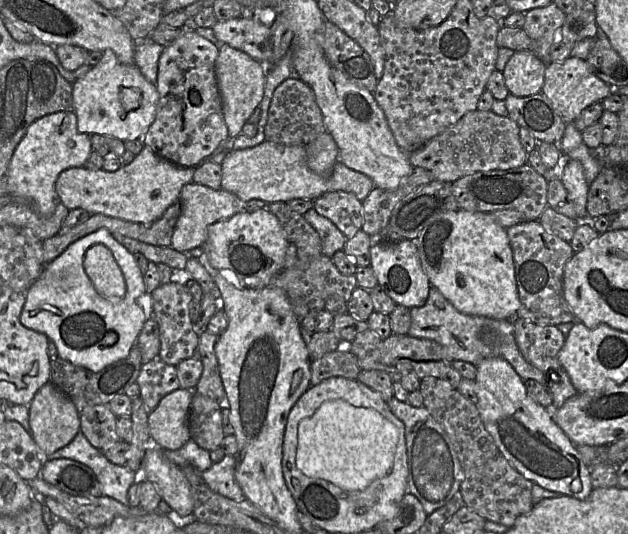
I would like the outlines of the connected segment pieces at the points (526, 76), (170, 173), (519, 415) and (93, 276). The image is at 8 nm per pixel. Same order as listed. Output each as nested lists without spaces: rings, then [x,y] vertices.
[[[531,50],[515,51],[502,70],[509,93],[517,97],[540,93],[547,64]]]
[[[144,146],[132,162],[116,171],[85,166],[65,169],[55,182],[55,191],[59,201],[69,210],[82,208],[91,214],[134,222],[153,222],[170,205],[179,201],[183,186],[193,182],[194,168],[178,166],[158,156],[149,146]]]
[[[500,357],[485,358],[476,367],[476,406],[499,454],[527,480],[561,495],[585,500],[593,490],[590,468],[545,407],[528,395],[525,380]]]
[[[97,244],[90,247],[85,253],[83,267],[101,295],[110,299],[120,299],[125,295],[123,273],[106,246]]]

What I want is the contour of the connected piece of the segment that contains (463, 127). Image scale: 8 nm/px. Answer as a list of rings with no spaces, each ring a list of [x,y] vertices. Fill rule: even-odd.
[[[476,109],[410,153],[409,162],[414,168],[428,170],[434,180],[450,183],[476,172],[513,169],[527,164],[528,153],[520,142],[519,132],[520,126],[508,116]]]

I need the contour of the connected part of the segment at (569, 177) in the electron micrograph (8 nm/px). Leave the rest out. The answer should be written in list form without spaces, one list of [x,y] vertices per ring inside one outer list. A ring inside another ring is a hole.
[[[561,155],[562,175],[561,182],[566,188],[571,201],[574,203],[578,225],[586,224],[585,217],[589,185],[585,180],[582,164],[575,159],[569,159],[568,155]]]

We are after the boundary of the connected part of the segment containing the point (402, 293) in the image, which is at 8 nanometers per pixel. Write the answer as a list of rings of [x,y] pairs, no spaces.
[[[411,240],[373,242],[370,248],[370,267],[380,286],[396,305],[409,309],[423,306],[428,298],[431,283],[424,272],[418,250]]]

